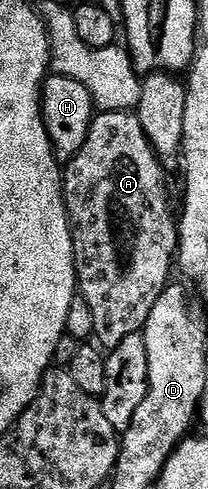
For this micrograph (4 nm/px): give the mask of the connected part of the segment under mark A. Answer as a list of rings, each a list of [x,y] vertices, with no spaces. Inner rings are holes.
[[[103,111],[94,114],[93,124],[87,133],[87,141],[83,141],[83,149],[74,159],[68,160],[63,167],[63,190],[65,192],[65,208],[69,214],[69,225],[73,229],[73,260],[77,270],[77,285],[80,298],[91,305],[91,313],[95,316],[93,334],[96,342],[102,348],[111,349],[123,341],[123,337],[138,334],[144,328],[147,317],[151,317],[151,309],[155,309],[155,301],[170,286],[169,274],[175,271],[175,256],[177,254],[177,225],[175,211],[169,208],[169,187],[165,184],[166,168],[161,166],[149,138],[143,133],[143,125],[137,120],[136,114],[127,111]]]

